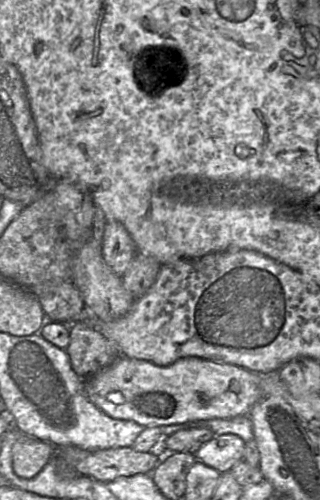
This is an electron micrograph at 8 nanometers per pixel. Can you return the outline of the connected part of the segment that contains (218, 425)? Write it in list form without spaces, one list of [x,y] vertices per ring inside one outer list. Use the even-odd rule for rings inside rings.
[[[247,415],[236,416],[230,419],[195,420],[182,424],[160,426],[159,428],[164,438],[180,430],[207,428],[210,429],[215,436],[234,434],[239,436],[245,443],[254,440],[252,423]]]

